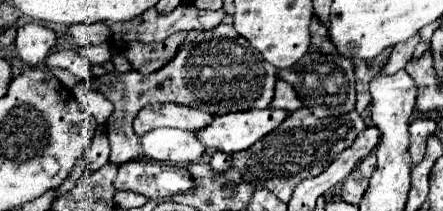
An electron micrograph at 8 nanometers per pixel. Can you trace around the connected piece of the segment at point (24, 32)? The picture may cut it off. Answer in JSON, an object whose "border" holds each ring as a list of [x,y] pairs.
{"border":[[[28,23],[18,29],[16,57],[28,67],[40,67],[56,43],[52,29],[36,23]]]}

